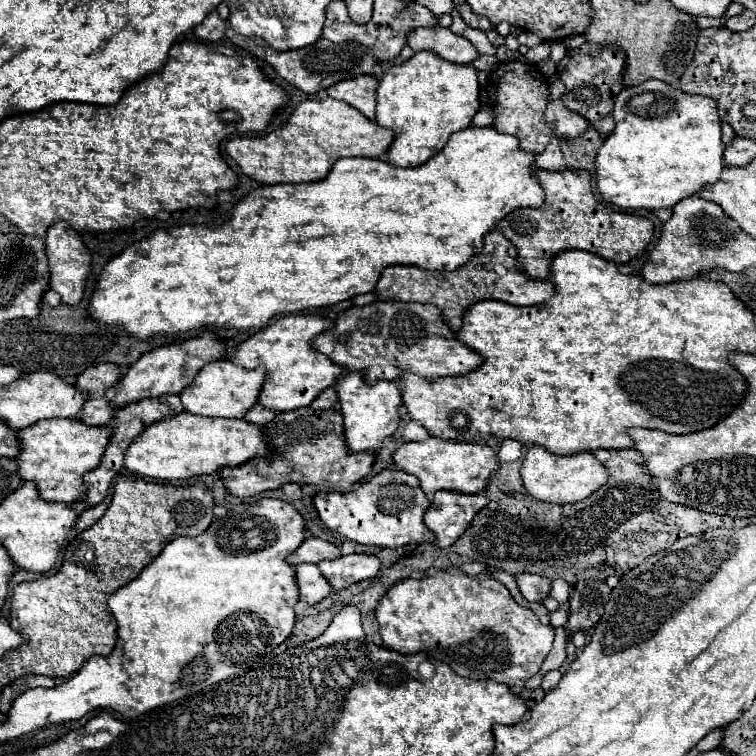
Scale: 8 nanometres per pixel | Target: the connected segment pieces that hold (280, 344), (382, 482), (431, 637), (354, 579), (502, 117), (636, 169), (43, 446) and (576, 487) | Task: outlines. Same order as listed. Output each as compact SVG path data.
M286 315L270 323L266 329L256 331L246 341L242 341L232 357L232 363L240 367L264 367L266 377L260 389L258 403L272 411L292 411L298 407L306 407L314 401L314 397L336 383L342 375L342 369L334 365L326 355L320 355L310 347L310 341L332 327L332 321L326 317L314 315Z
M382 469L372 479L364 481L362 485L346 493L338 493L338 491L316 493L314 507L328 529L360 545L396 549L410 541L418 541L418 543L434 541L434 533L426 529L422 521L426 509L430 507L430 499L426 497L426 493L422 493L418 479L400 469Z
M442 569L422 579L406 579L394 583L380 599L376 619L380 623L384 647L398 653L426 653L428 657L448 663L462 677L494 679L510 687L516 681L526 681L536 671L540 671L540 665L552 649L554 641L554 627L540 623L536 613L532 613L528 607L518 605L500 581L486 575L466 575L458 569Z
M346 555L336 559L326 559L318 563L318 569L324 573L326 581L332 585L332 589L344 589L352 583L358 583L362 579L376 577L380 569L380 561L374 555Z
M519 60L501 62L491 77L491 83L495 83L495 78L496 83L498 82L496 87L495 84L493 86L496 88L496 103L492 105L494 111L492 127L496 127L500 133L518 137L520 149L536 155L542 153L552 139L552 131L544 121L544 111L550 103L550 87L540 67L534 63L520 63Z
M648 79L636 87L628 87L628 89L622 89L616 99L614 99L614 131L608 135L608 139L602 143L602 147L598 149L598 155L596 155L596 187L598 187L598 193L604 201L620 207L620 209L670 209L674 207L680 199L688 197L688 195L694 195L698 193L702 187L710 185L710 183L716 183L720 179L720 171L724 169L724 159L722 159L722 151L724 151L724 143L722 143L722 135L720 135L720 117L716 113L716 101L708 99L708 97L702 97L702 95L686 95L684 91L680 89L674 89L672 85L664 83L664 81L656 81L656 79Z
M44 419L32 427L16 431L18 437L18 463L20 479L32 481L44 501L72 503L84 497L80 477L100 463L100 453L108 445L108 429L88 427L78 419Z
M530 447L528 455L522 461L520 477L526 491L546 503L576 503L584 497L592 495L600 485L608 481L606 467L592 453L576 453L576 455L556 455L546 451L544 447Z

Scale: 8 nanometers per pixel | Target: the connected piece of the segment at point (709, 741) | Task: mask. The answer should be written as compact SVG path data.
M718 727L718 729L714 729L712 733L708 733L698 745L702 745L704 747L704 751L710 751L710 749L716 749L716 745L720 745L722 741L722 735L724 735L724 729L722 727Z

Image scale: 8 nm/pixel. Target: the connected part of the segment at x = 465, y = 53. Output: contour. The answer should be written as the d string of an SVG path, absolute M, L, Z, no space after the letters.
M418 27L408 33L406 45L416 51L430 51L450 63L470 63L478 57L474 45L460 35L454 35L444 27Z

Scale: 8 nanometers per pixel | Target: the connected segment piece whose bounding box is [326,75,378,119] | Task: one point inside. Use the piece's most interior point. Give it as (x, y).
(360, 92)

